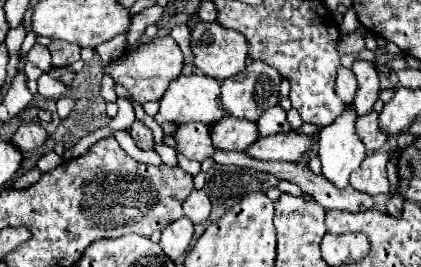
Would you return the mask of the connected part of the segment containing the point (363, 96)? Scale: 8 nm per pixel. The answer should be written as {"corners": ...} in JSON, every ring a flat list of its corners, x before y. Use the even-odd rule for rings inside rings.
{"corners":[[354,62,352,70,358,78,358,90,356,90,354,106,356,106,358,116,364,116,364,114,372,112,372,106,378,100,378,94,380,94,378,72,376,72,372,62]]}

